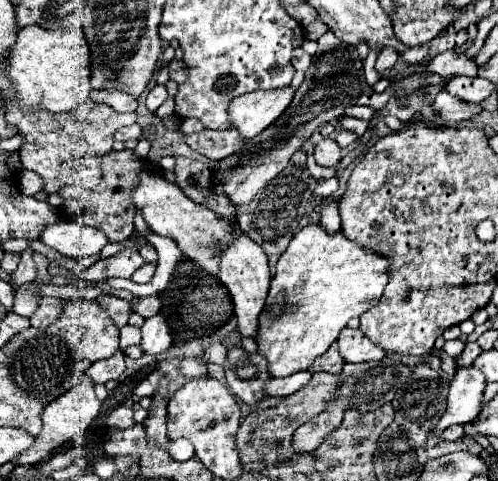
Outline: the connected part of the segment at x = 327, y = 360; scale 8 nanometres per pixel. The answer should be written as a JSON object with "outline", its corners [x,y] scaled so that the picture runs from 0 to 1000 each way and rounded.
{"outline":[[[667,713],[663,726],[651,738],[643,738],[643,742],[631,746],[631,755],[618,763],[618,775],[643,775],[643,771],[655,771],[655,775],[687,775],[691,755],[695,751],[679,734],[679,713]]]}

